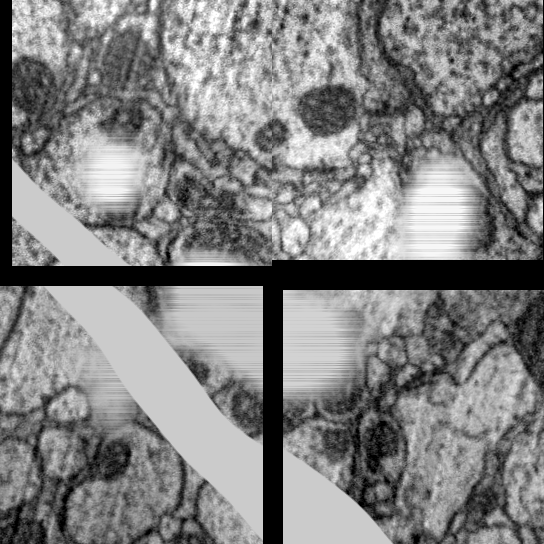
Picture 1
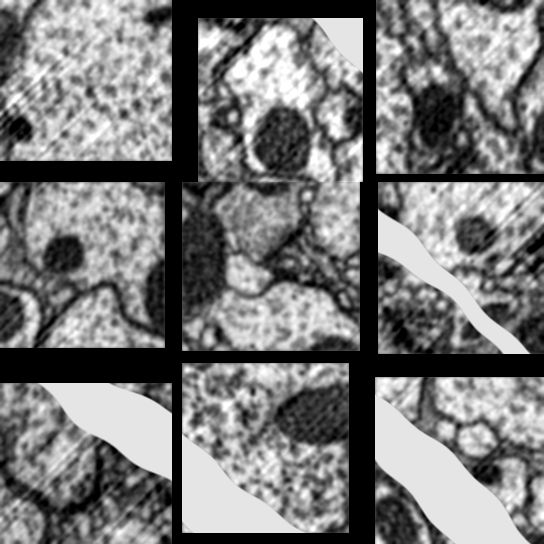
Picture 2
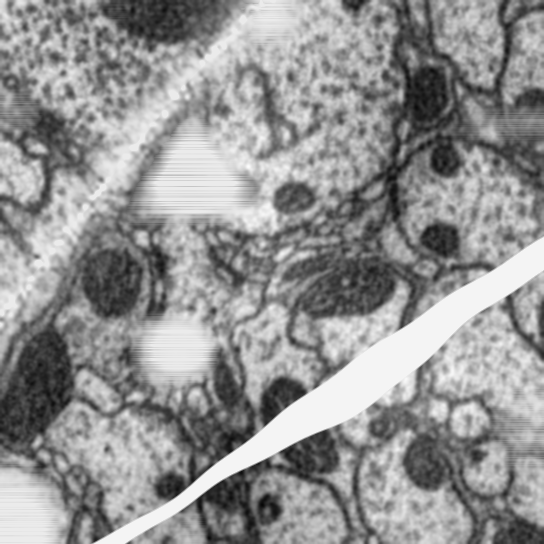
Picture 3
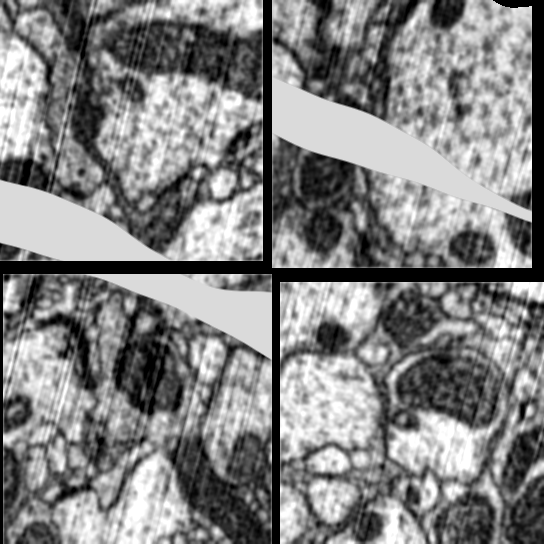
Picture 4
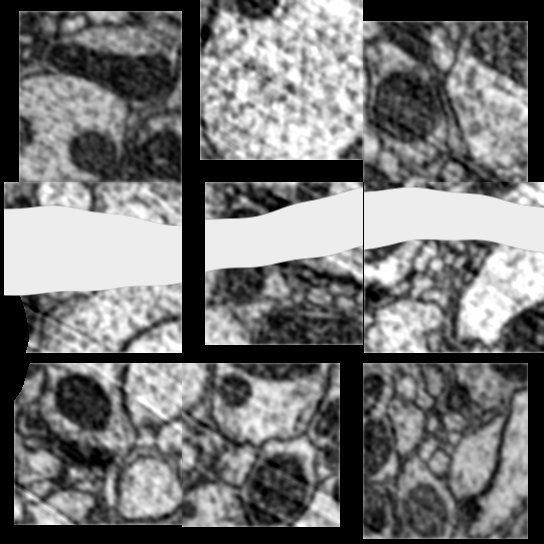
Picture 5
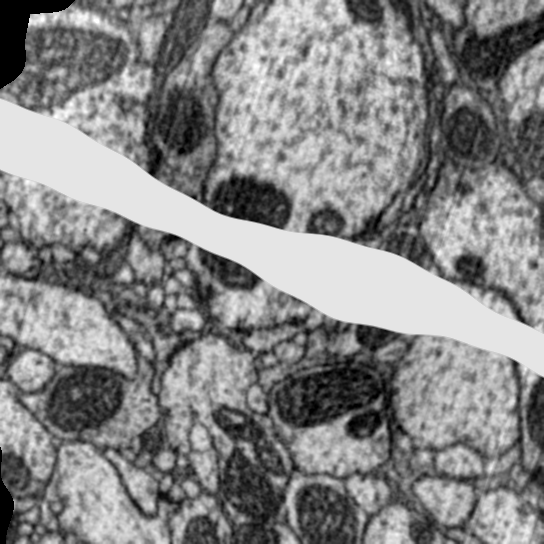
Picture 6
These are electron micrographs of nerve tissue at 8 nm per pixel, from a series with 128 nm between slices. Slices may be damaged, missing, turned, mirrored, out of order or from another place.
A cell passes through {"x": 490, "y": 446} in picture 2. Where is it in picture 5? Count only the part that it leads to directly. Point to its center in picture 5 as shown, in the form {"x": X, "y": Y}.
{"x": 179, "y": 436}

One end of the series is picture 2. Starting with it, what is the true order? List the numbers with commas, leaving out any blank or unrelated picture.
2, 3, 1, 4, 6, 5

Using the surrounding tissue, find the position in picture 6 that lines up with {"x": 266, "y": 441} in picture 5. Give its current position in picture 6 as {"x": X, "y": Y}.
{"x": 335, "y": 483}

